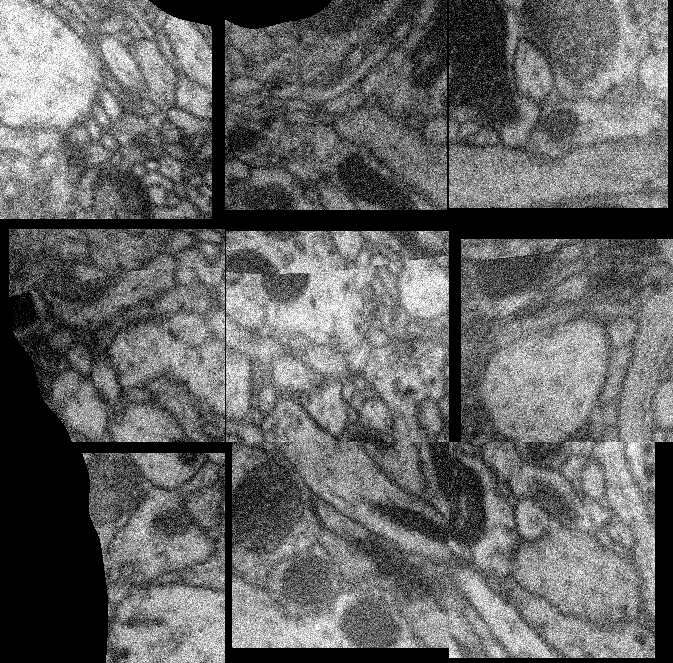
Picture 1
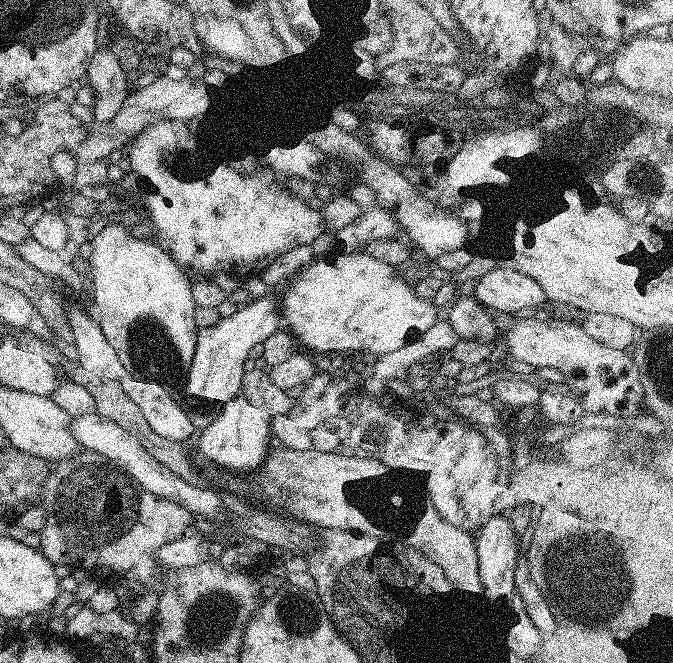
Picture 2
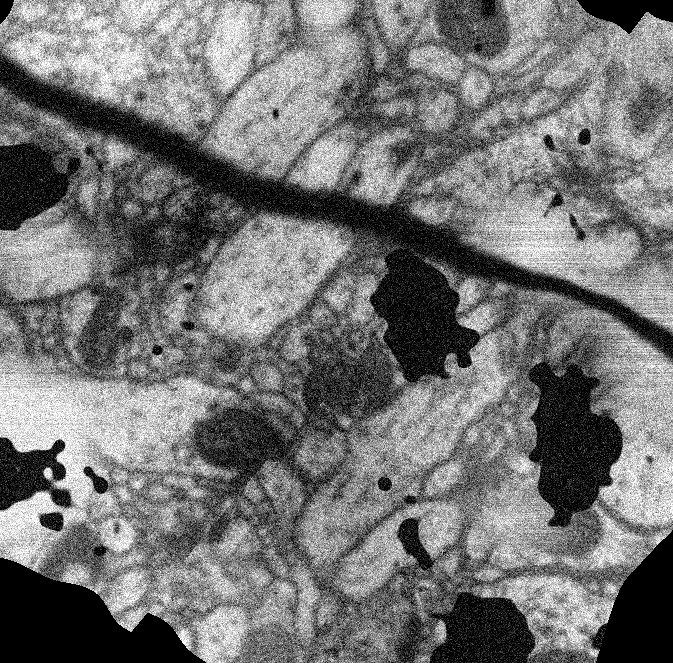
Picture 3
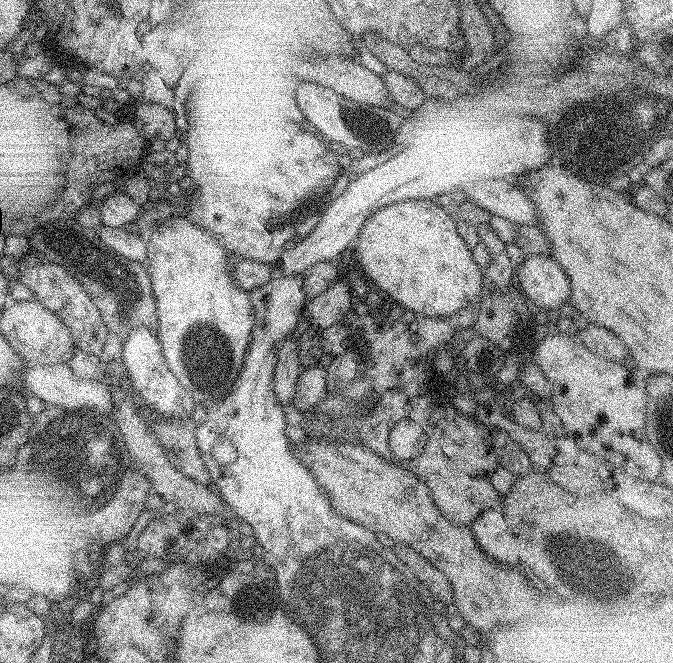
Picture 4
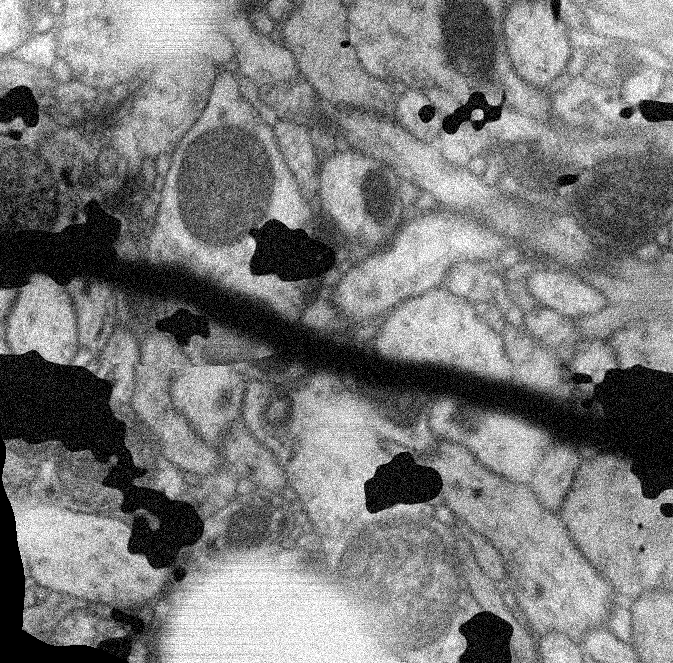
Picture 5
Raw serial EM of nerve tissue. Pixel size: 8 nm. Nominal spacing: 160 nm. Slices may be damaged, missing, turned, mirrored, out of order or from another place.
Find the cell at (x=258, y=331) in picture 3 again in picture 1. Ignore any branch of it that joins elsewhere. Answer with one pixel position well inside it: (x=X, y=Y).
(x=543, y=386)

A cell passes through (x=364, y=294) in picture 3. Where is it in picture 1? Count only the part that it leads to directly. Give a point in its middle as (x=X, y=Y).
(x=375, y=415)

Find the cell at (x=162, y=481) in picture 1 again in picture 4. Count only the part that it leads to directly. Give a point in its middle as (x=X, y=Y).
(x=39, y=336)

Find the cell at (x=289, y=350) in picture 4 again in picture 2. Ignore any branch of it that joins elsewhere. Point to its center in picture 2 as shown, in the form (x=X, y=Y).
(x=291, y=431)

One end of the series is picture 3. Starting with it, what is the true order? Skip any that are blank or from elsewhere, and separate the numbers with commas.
3, 2, 4, 5, 1

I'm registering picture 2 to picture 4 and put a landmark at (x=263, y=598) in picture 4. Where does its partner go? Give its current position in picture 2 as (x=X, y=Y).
(x=306, y=602)

